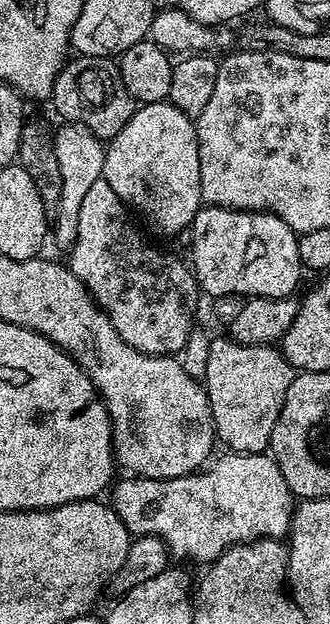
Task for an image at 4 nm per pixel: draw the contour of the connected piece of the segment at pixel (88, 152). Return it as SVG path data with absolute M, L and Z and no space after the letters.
M66 123L55 130L53 145L61 168L62 192L59 205L52 217L52 240L64 253L69 252L78 235L79 208L83 198L90 191L91 184L103 178L105 163L105 146L103 142L86 128L75 123Z

